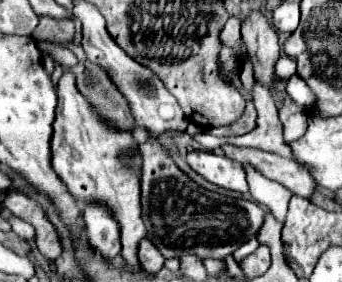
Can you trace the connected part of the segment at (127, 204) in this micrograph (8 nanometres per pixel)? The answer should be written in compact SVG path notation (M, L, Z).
M65 71L57 83L57 117L53 123L51 137L51 165L55 165L57 175L63 179L67 189L79 199L79 203L99 199L107 203L115 219L121 225L121 255L131 265L139 265L135 259L135 247L141 237L145 237L145 227L141 221L141 203L139 203L139 169L131 169L125 163L119 163L119 151L129 145L137 145L129 131L111 127L93 105L79 93L75 83L75 73Z

